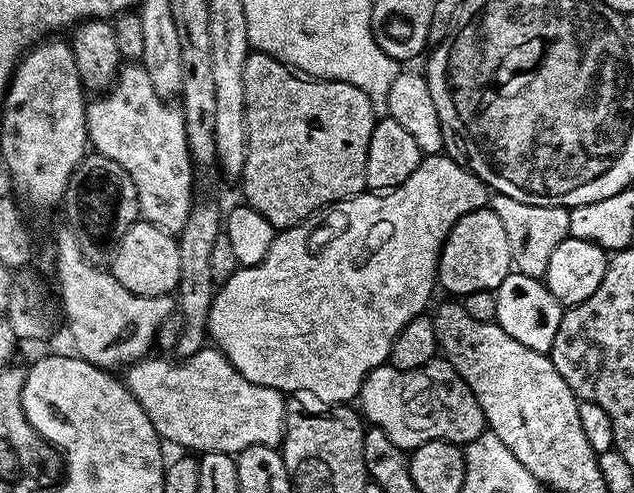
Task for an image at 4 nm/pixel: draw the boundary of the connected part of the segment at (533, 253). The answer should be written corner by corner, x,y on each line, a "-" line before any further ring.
494,193
489,198
488,208
500,218
500,223
504,223
504,235
508,235
511,266
529,277
545,278
552,251
556,251
556,247
560,247
564,238
570,236
570,209
565,205
520,203
520,199
511,199
503,193

